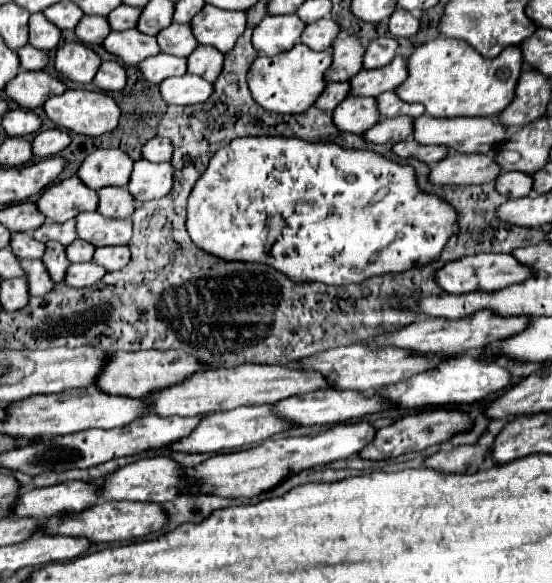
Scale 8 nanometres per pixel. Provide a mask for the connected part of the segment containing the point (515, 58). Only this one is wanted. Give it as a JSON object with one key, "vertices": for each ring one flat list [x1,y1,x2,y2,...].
{"vertices":[[436,38,432,42,422,44,420,48,416,48,410,54,410,58,408,58,410,76,402,86,396,88,396,92,404,102,424,104,426,114,430,114,434,118,442,118,442,116,444,118,448,118,448,116,498,116,514,100,516,84,522,74,522,66,524,66,524,60,522,60,520,46,510,46,494,60,486,60,486,58,478,56,478,52,474,52,474,48,470,48,470,44,466,44,464,40]]}

